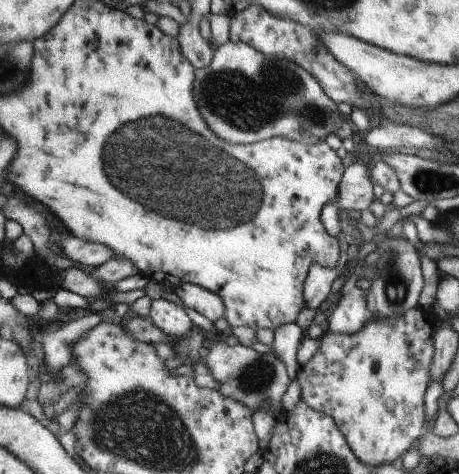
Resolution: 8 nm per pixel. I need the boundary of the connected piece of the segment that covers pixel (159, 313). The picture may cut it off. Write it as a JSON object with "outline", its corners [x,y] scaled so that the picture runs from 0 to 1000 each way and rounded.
{"outline":[[[331,633],[322,671],[379,719],[397,715],[420,690],[401,648],[370,633]]]}

